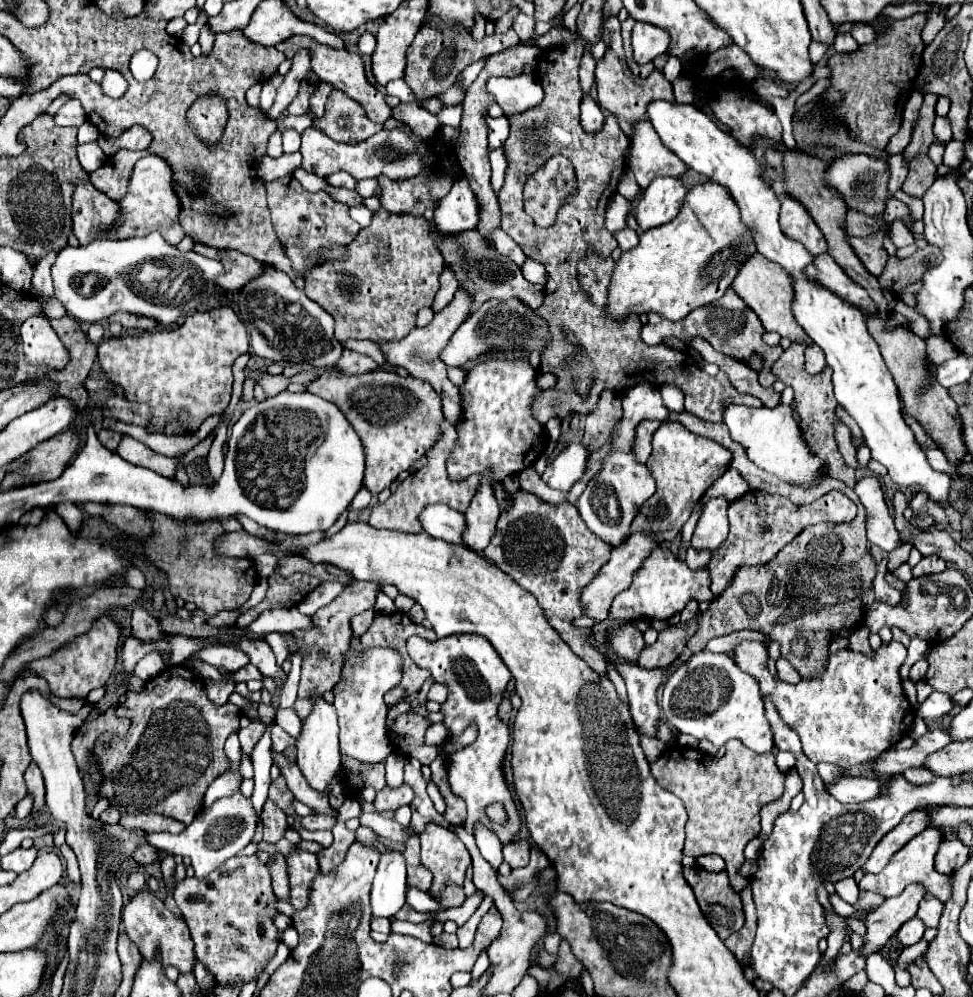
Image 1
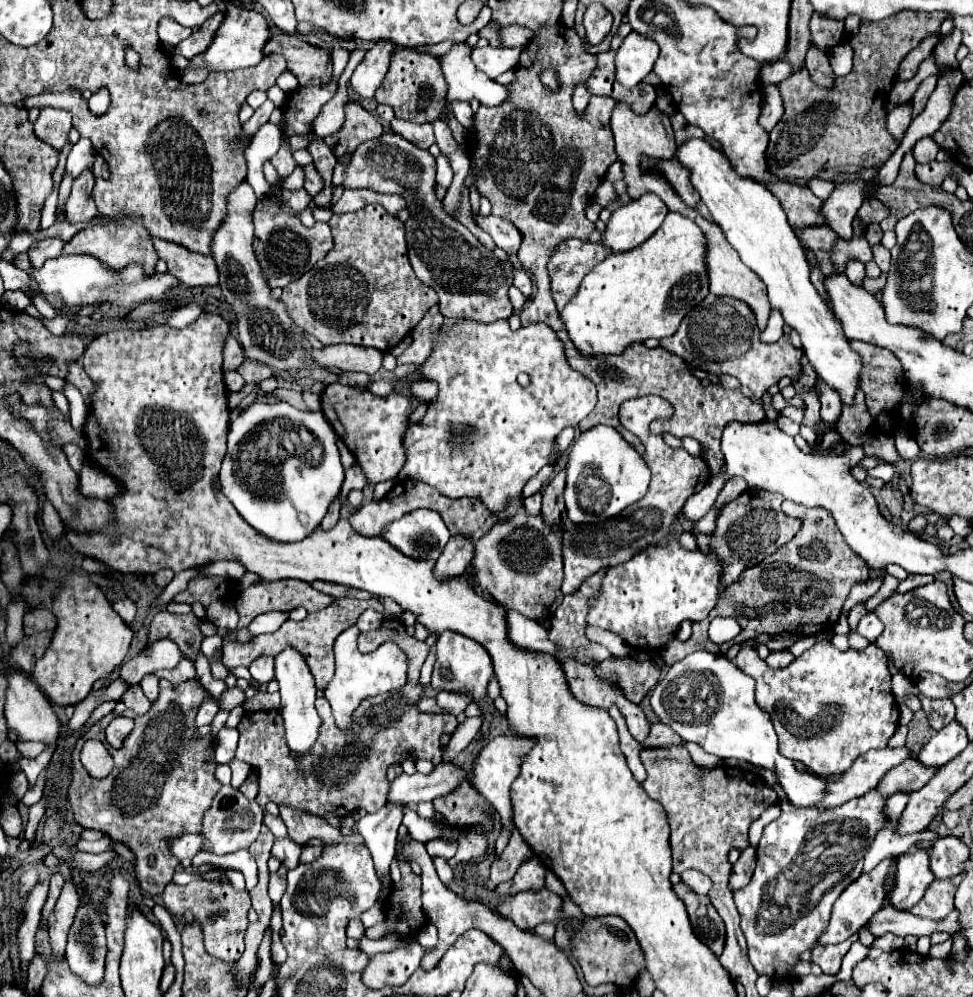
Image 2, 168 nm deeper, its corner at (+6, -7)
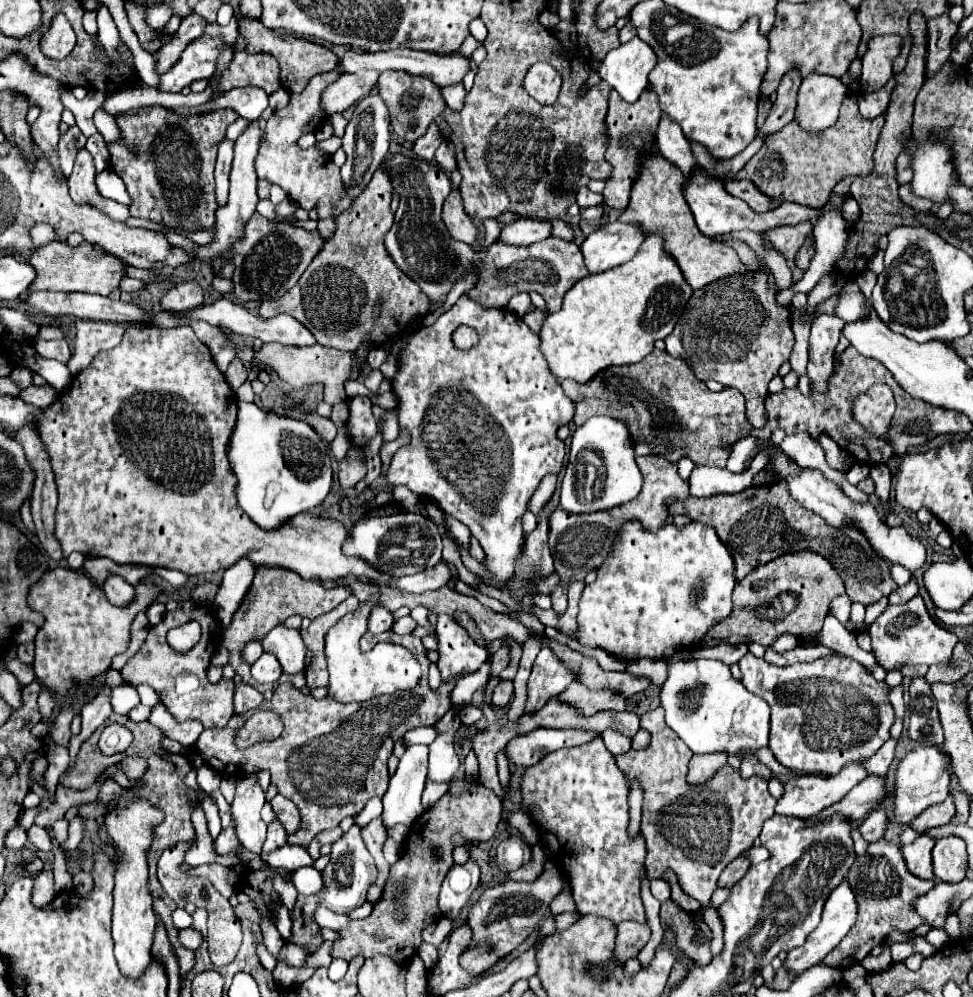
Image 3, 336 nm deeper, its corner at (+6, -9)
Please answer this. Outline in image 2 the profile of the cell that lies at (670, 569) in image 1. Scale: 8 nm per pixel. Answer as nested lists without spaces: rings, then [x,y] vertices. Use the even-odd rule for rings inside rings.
[[[667,543],[667,545],[653,545],[635,555],[633,559],[611,567],[603,579],[603,591],[597,603],[591,607],[587,615],[587,623],[607,629],[615,635],[619,635],[627,645],[641,647],[645,651],[661,651],[669,639],[675,637],[681,621],[701,621],[709,615],[709,611],[717,603],[721,587],[721,565],[711,555],[703,555],[701,551],[685,551],[679,543]]]

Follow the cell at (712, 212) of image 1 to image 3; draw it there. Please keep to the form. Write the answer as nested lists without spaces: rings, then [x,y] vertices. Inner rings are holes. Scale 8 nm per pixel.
[[[647,237],[631,261],[601,275],[597,273],[597,277],[583,277],[565,295],[561,311],[547,315],[537,337],[541,341],[539,351],[547,361],[549,373],[555,379],[573,379],[577,383],[587,383],[599,371],[611,365],[639,363],[653,351],[657,339],[665,339],[673,331],[679,315],[685,309],[685,301],[691,297],[691,291],[693,289],[689,289],[687,281],[681,277],[677,263],[663,251],[661,237]]]

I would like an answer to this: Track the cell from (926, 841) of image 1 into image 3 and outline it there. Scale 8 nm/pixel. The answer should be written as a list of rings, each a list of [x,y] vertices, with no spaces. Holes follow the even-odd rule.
[[[843,881],[839,887],[835,887],[827,901],[825,901],[825,907],[823,907],[823,915],[821,915],[821,922],[818,927],[809,933],[805,945],[801,945],[799,949],[793,949],[787,953],[787,959],[783,963],[783,967],[791,973],[791,975],[801,975],[803,971],[807,971],[809,967],[815,967],[815,965],[821,965],[823,963],[823,957],[838,945],[849,932],[851,927],[855,924],[857,919],[857,903],[855,903],[855,897],[853,897],[853,891],[849,889],[849,883]]]

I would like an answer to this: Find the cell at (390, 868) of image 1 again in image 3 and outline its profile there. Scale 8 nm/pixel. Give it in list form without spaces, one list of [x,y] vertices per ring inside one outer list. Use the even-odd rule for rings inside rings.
[[[411,745],[407,747],[405,755],[399,761],[399,767],[395,771],[395,775],[389,781],[389,789],[383,795],[383,823],[385,827],[393,827],[397,823],[415,823],[421,813],[421,793],[425,787],[425,779],[427,779],[427,745]]]

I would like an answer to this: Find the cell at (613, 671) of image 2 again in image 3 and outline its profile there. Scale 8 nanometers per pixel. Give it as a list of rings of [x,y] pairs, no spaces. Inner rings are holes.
[[[573,681],[573,685],[569,685],[565,693],[561,693],[559,701],[575,707],[577,713],[585,717],[591,717],[597,711],[625,711],[625,705],[627,705],[627,699],[621,697],[619,693],[593,691],[579,681]]]

